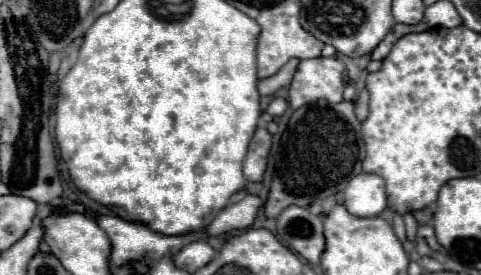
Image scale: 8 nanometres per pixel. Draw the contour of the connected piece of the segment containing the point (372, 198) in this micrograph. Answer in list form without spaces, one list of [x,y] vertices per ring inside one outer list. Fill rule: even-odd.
[[[373,173],[355,175],[343,191],[343,205],[355,217],[377,217],[387,207],[385,181]]]

